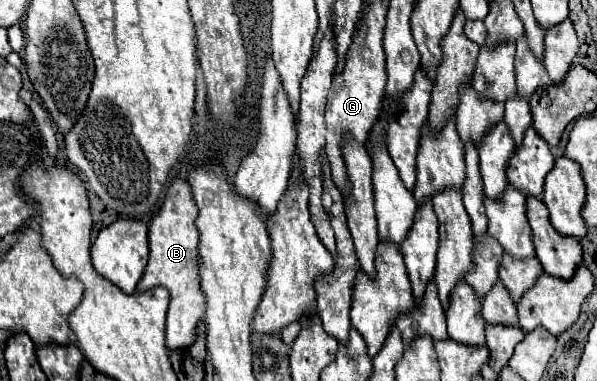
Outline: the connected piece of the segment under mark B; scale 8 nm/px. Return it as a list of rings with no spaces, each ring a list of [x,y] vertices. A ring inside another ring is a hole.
[[[175,178],[173,186],[167,190],[163,206],[157,216],[153,216],[149,224],[149,264],[137,284],[137,292],[147,292],[149,288],[163,286],[170,294],[170,303],[166,318],[166,344],[169,350],[187,348],[197,338],[197,324],[205,320],[205,292],[199,286],[199,232],[195,226],[197,208],[191,196],[191,186]]]

